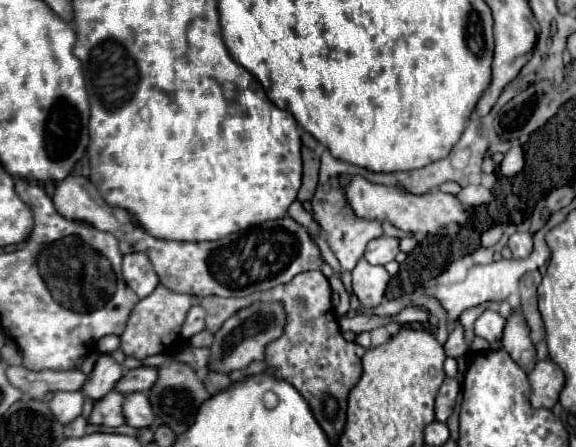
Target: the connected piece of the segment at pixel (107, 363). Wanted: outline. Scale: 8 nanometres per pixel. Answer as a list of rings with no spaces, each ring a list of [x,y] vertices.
[[[101,355],[95,363],[95,369],[91,371],[89,379],[83,385],[83,395],[97,403],[103,399],[109,391],[115,389],[115,383],[123,377],[123,367],[111,359],[111,355]]]

